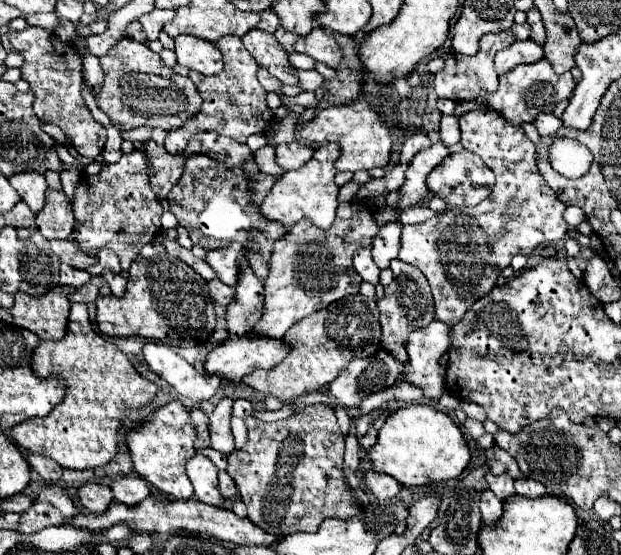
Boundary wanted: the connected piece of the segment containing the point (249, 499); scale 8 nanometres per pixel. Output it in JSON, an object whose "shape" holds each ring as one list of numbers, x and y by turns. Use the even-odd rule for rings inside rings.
{"shape":[[309,405,295,415,263,423,247,417,249,443,243,451,229,455,227,473,247,505,249,519,273,535,293,535,299,531,317,531,329,517,349,519,361,513,351,491,343,483,345,437,337,427,337,417,329,405]]}

